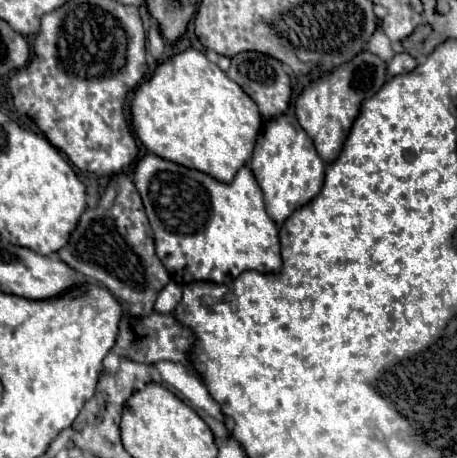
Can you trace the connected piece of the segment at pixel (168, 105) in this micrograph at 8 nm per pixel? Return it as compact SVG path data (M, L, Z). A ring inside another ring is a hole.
M186 49L184 53L178 53L162 63L156 69L154 77L138 87L132 99L132 125L138 139L154 155L188 169L208 173L222 183L230 183L236 171L244 167L252 157L256 139L262 131L262 115L258 111L258 105L240 89L240 85L228 79L228 75L216 63L212 63L198 49Z

